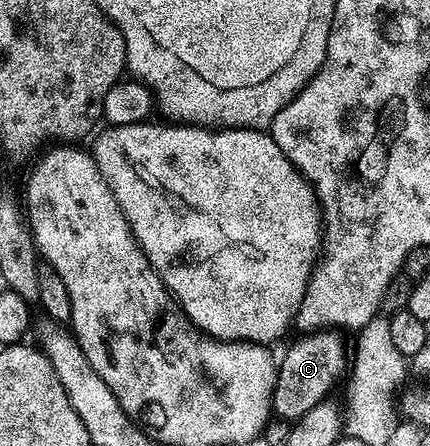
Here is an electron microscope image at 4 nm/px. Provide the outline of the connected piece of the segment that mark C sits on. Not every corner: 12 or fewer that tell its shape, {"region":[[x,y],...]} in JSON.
{"region":[[338,330],[307,331],[280,356],[272,409],[299,420],[348,368]]}

